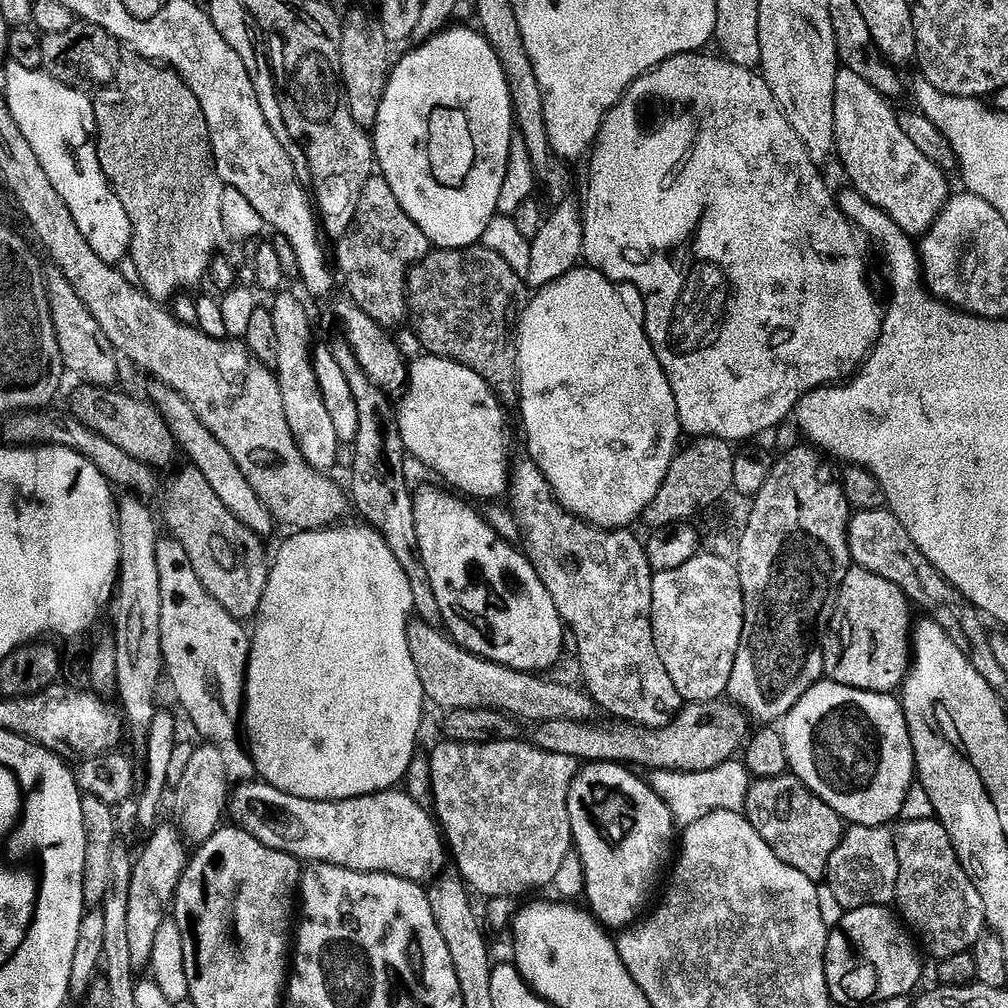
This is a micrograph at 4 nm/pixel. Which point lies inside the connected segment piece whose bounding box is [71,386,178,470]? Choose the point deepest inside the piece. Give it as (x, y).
(139, 428)

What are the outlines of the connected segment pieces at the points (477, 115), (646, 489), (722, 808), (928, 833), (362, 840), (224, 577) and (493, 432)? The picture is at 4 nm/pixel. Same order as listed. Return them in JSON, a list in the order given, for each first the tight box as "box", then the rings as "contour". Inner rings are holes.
[{"box":[374,26,514,249],"contour":[[[448,26],[436,33],[435,36],[429,36],[413,52],[408,52],[404,57],[395,61],[394,67],[388,74],[388,85],[384,87],[384,93],[378,106],[376,115],[376,126],[374,129],[374,160],[384,171],[383,183],[388,191],[398,198],[398,202],[405,212],[416,225],[426,234],[429,245],[437,249],[445,248],[471,248],[479,245],[483,238],[484,231],[492,218],[497,215],[498,194],[502,194],[502,182],[506,178],[508,169],[508,159],[514,139],[514,117],[512,114],[512,95],[508,85],[508,76],[504,72],[502,62],[498,54],[492,48],[483,32],[472,28],[454,28]]]},{"box":[514,266,682,530],"contour":[[[577,266],[558,278],[553,284],[547,284],[535,293],[536,296],[528,304],[524,313],[519,313],[518,327],[514,332],[514,351],[520,370],[520,403],[518,411],[524,419],[524,432],[528,435],[528,452],[531,463],[537,464],[542,474],[556,492],[556,499],[568,511],[573,512],[581,520],[586,520],[598,528],[609,530],[624,530],[635,520],[639,521],[650,502],[658,494],[662,482],[676,457],[678,445],[681,443],[682,429],[680,415],[674,398],[674,390],[670,386],[668,376],[662,370],[658,358],[652,349],[652,343],[644,329],[644,299],[640,291],[632,284],[622,284],[617,287],[604,277],[603,272],[596,271],[591,266]]]},{"box":[650,758,750,826],"contour":[[[733,758],[714,770],[701,772],[665,772],[656,770],[651,773],[650,783],[653,790],[662,798],[677,825],[687,826],[706,818],[711,812],[743,813],[748,807],[750,773],[739,759]]]},{"box":[894,818,986,961],"contour":[[[929,818],[908,820],[899,828],[897,825],[894,835],[898,850],[898,886],[894,904],[900,907],[903,923],[937,961],[972,952],[980,935],[986,932],[986,906],[982,894],[978,894],[978,886],[974,886],[958,858],[950,834],[939,820]]]},{"box":[235,783,446,882],"contour":[[[255,783],[242,789],[237,798],[235,795],[235,823],[267,848],[289,852],[301,862],[333,864],[355,872],[389,872],[404,880],[425,882],[437,875],[444,856],[446,860],[446,844],[437,821],[407,791],[375,792],[349,800],[311,800],[286,794],[273,784]]]},{"box":[168,468,270,622],"contour":[[[185,468],[168,492],[168,528],[172,531],[169,533],[186,550],[198,582],[206,586],[216,605],[235,620],[248,622],[260,611],[270,573],[269,565],[264,565],[261,537],[226,510],[222,498],[214,494],[210,482],[197,468]]]},{"box":[399,354,510,500],"contour":[[[420,354],[416,361],[410,364],[410,384],[412,390],[412,404],[406,416],[406,420],[399,427],[401,438],[404,439],[404,446],[407,449],[407,455],[414,458],[417,456],[422,463],[428,468],[433,468],[442,479],[448,484],[453,484],[457,488],[457,493],[463,494],[465,497],[477,496],[480,500],[492,500],[495,496],[500,496],[503,492],[507,493],[510,488],[510,468],[508,472],[508,420],[504,417],[506,412],[505,405],[501,404],[499,396],[493,392],[492,387],[486,383],[478,374],[474,374],[474,370],[470,370],[466,366],[462,366],[453,360],[444,360],[441,356],[431,354]]]}]

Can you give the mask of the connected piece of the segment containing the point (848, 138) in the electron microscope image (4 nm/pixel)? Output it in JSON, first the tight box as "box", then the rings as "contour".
{"box":[834,69,950,238],"contour":[[[841,69],[835,84],[834,128],[837,157],[851,180],[851,187],[876,208],[883,210],[902,231],[913,238],[922,238],[929,231],[950,198],[943,172],[920,150],[905,132],[887,97],[854,71]]]}

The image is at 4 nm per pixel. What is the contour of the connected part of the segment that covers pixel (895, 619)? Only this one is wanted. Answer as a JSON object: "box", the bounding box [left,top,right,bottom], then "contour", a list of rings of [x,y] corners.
{"box":[824,568,910,694],"contour":[[[849,568],[836,596],[836,608],[828,631],[824,633],[824,671],[831,674],[831,683],[850,686],[867,692],[892,694],[903,685],[910,667],[910,624],[908,628],[908,607],[910,601],[903,590],[894,583],[872,574],[866,569]]]}

